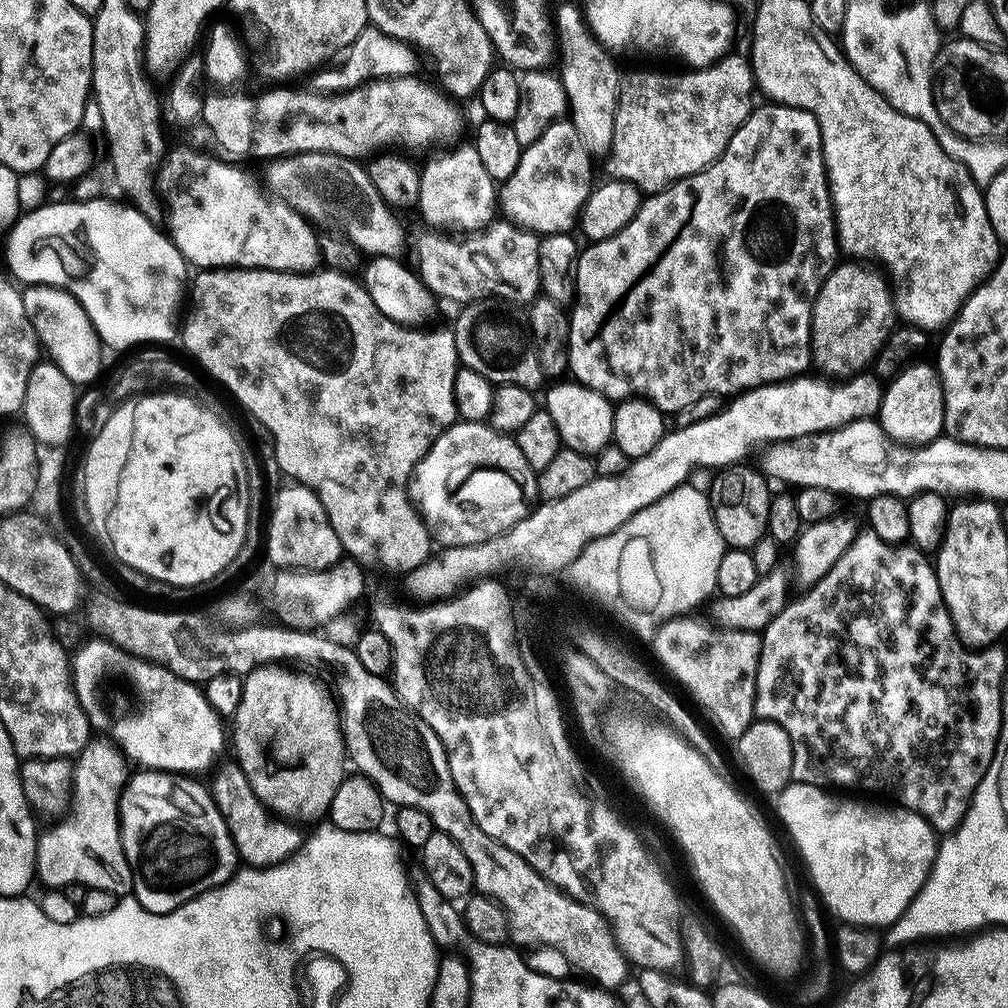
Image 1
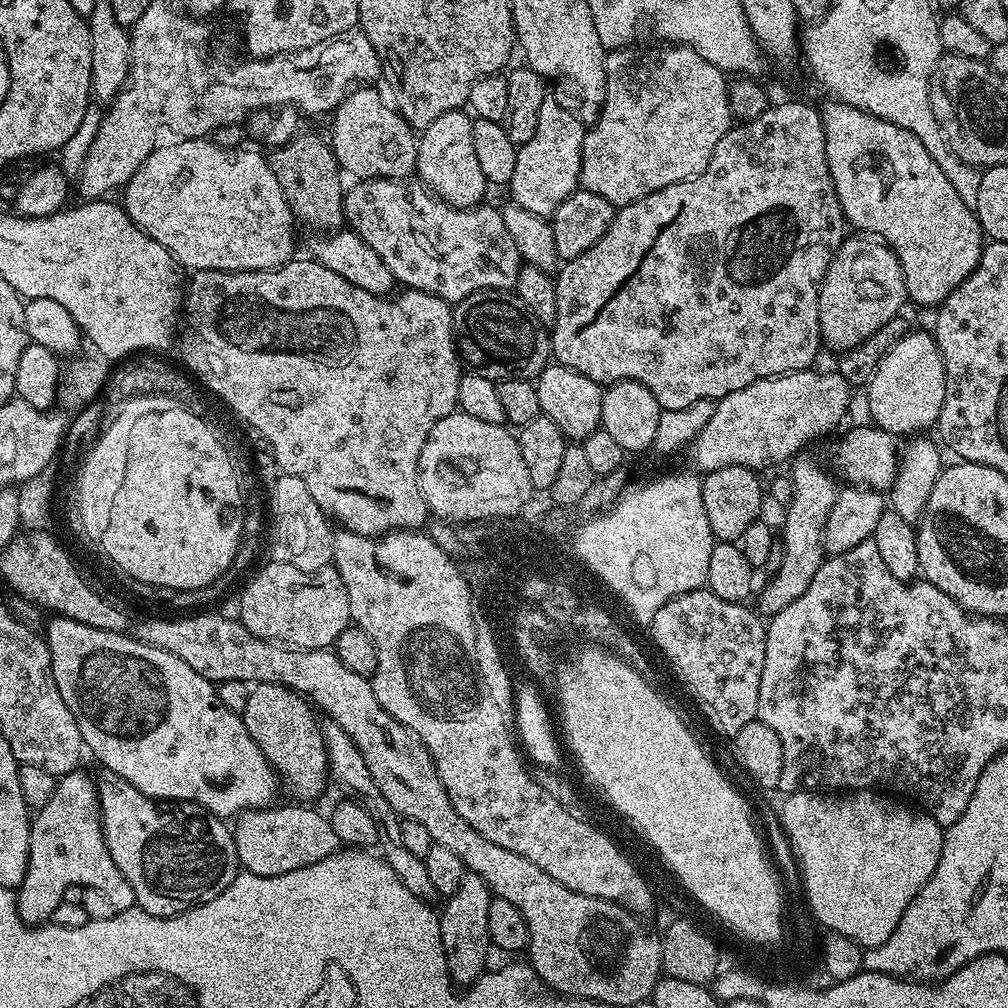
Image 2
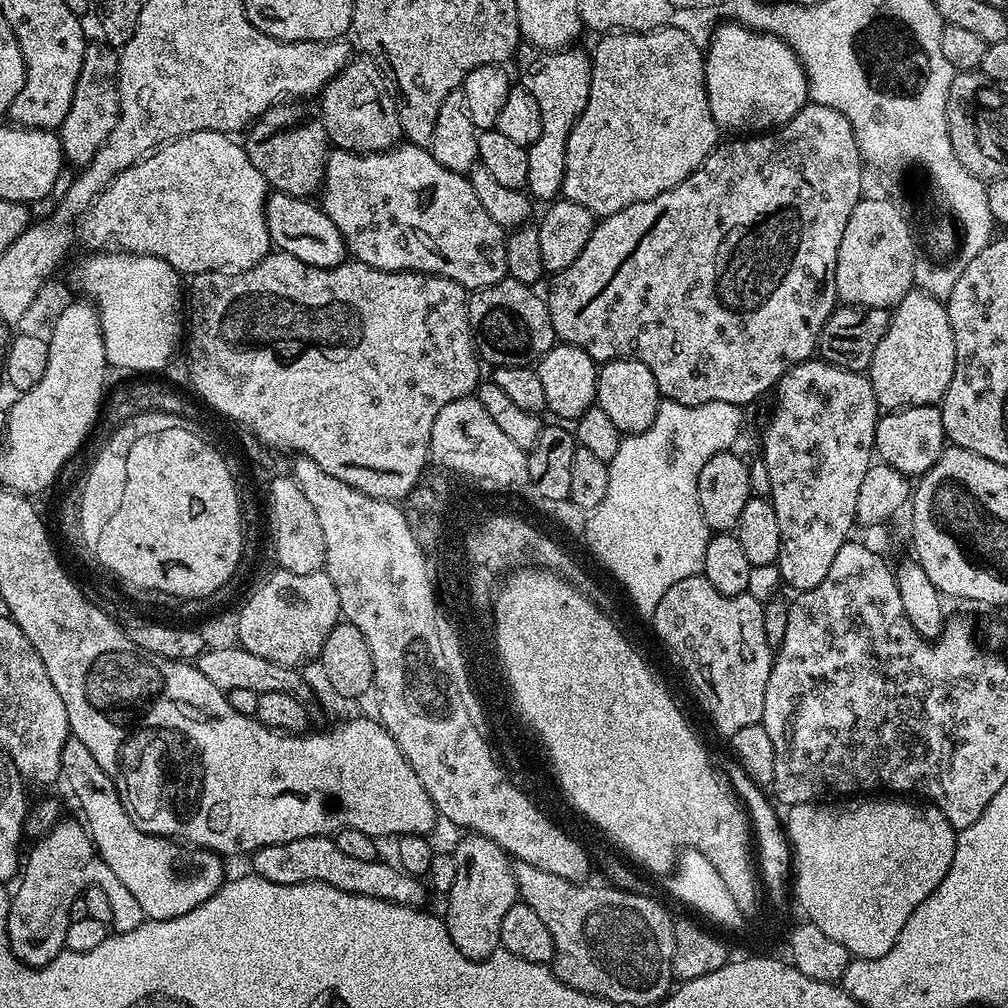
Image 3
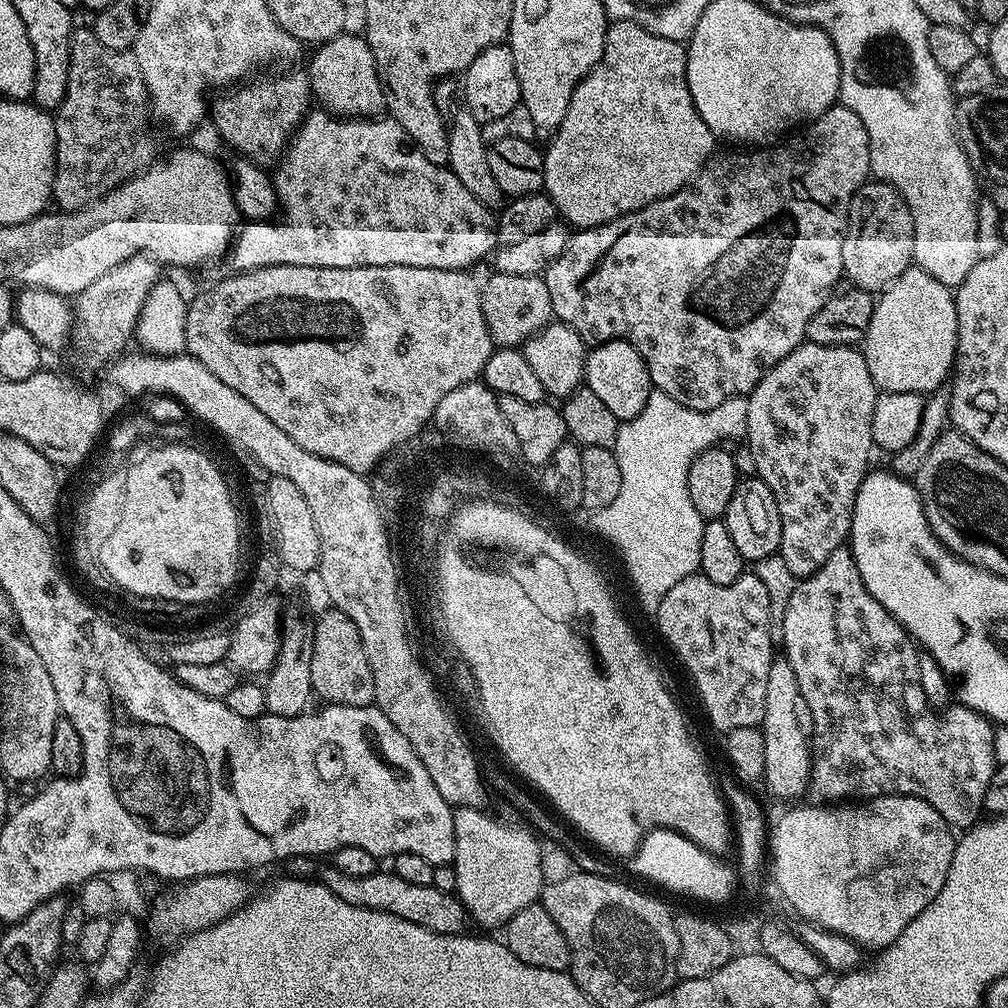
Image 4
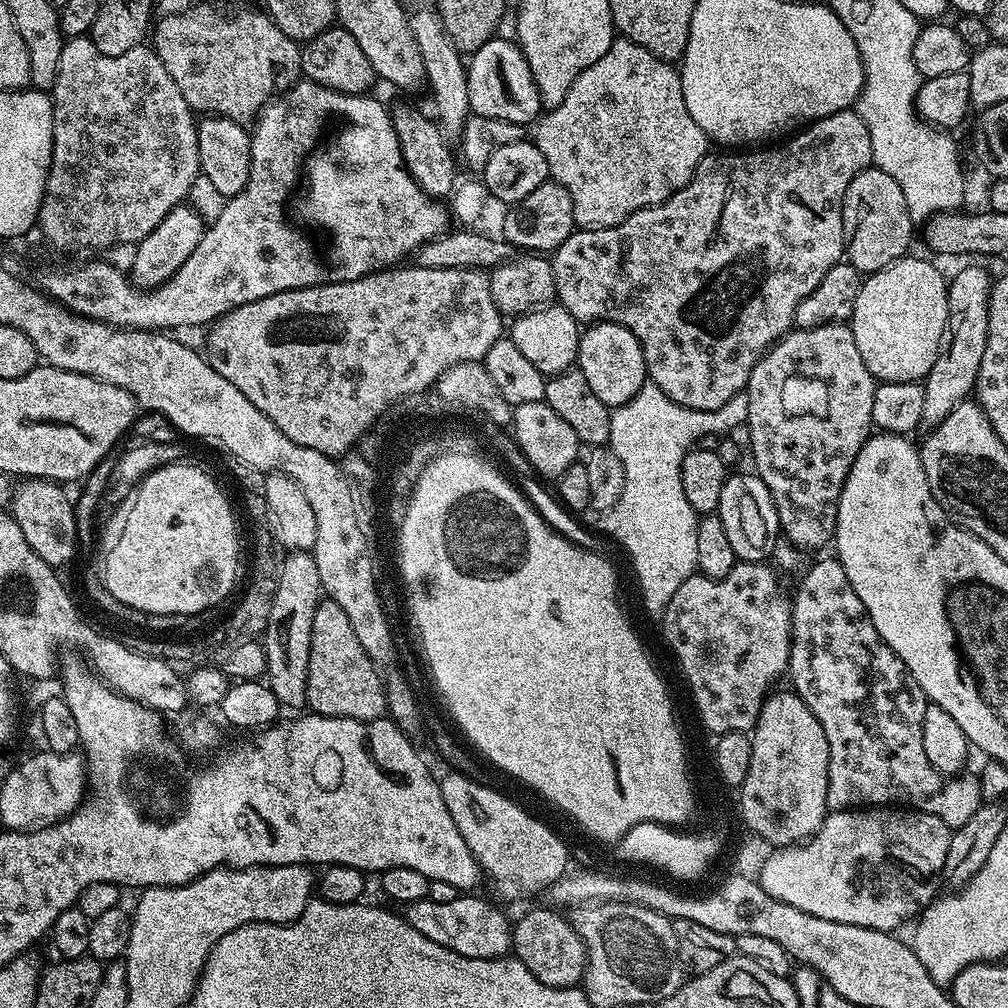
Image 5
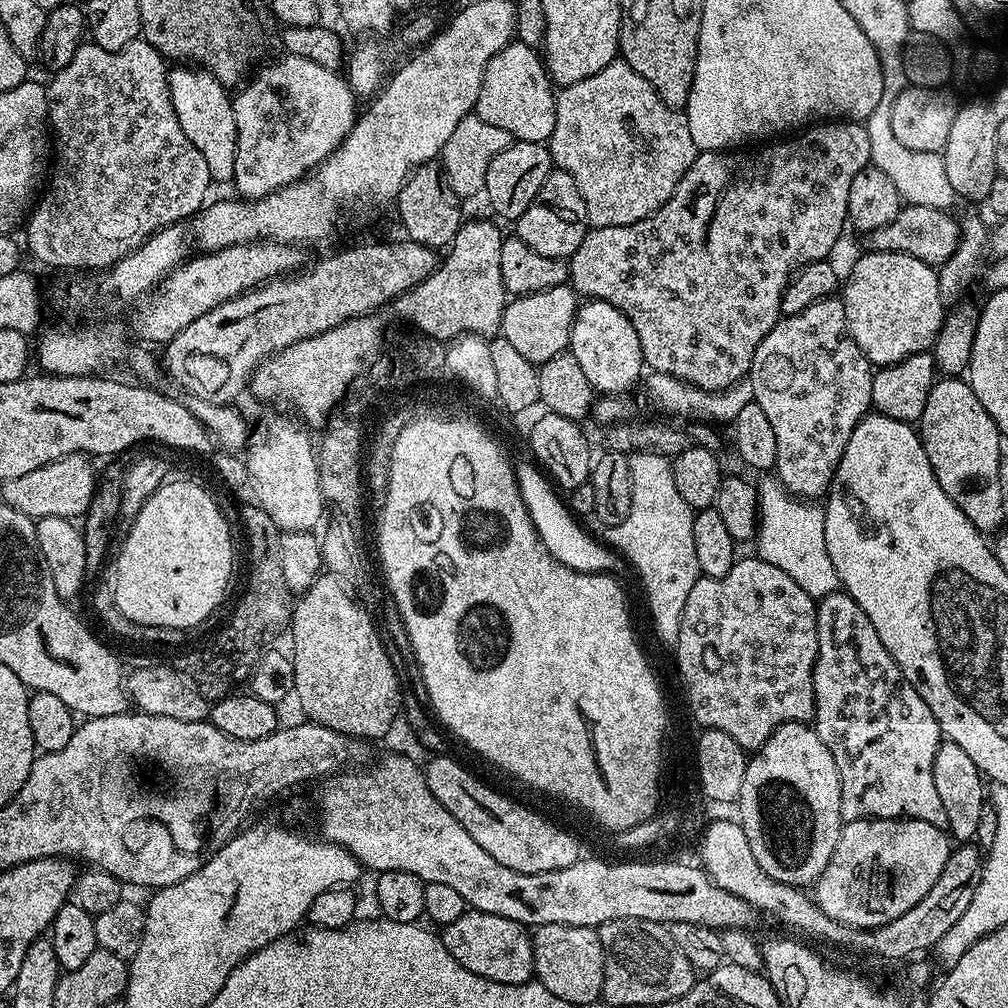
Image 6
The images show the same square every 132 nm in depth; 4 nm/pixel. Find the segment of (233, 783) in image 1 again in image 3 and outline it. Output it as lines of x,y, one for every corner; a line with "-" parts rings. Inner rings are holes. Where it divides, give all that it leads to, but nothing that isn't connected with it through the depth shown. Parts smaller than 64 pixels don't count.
311,836
298,838
289,844
275,844
259,848
251,853
251,871
275,884
305,884
308,880
321,880
324,884
350,894
362,894
370,898
388,900
392,904
401,904
407,908
420,908
424,900
424,888
419,879
408,872
400,871
395,863
383,864
380,858
370,862
361,862
358,858
349,858
338,850
331,836

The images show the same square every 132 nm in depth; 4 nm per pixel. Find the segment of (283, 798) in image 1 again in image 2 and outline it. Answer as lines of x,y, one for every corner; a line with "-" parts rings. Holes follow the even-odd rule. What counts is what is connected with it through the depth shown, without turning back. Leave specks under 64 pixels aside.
256,684
249,691
246,698
242,719
250,738
254,738
258,750
270,762
270,766
275,770
279,783
283,787
284,784
288,787
290,795
297,796
300,799
297,801
300,802
312,802
315,796
323,794
324,787
330,784
328,755
326,754
324,739
320,733
320,720
314,711
313,705
305,697
298,692
292,691
291,688
285,688
282,684

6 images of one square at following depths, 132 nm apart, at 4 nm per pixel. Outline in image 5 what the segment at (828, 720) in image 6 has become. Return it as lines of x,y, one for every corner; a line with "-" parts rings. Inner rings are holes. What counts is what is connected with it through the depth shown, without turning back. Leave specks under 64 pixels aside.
835,558
829,560
820,560
804,577
800,580
800,585
796,588
796,596
791,597
792,601
792,645
790,646
790,658
788,659
787,679
792,679
791,687
797,696
802,698
802,702
806,702
806,706
810,706
810,710
814,714
814,718
818,718
818,722
822,722
822,730
826,730
826,742
828,743
828,789
826,790
826,802
829,809
834,812
843,812
845,810
860,810
865,806
904,806
909,809
925,812
934,818
942,818
942,822
946,822
946,826
950,829
958,829
962,826
962,822
967,822
974,815
974,810
978,810
981,806
982,799
980,797
979,782
975,775
960,774
955,778
948,778
940,775
940,772
930,766
930,758
926,758
926,750
922,750
922,718
926,714
928,704
923,690
915,686
909,686
910,677
908,668
902,662
902,658
898,658
898,654
894,654
894,650
890,650
890,646
886,646
880,639
878,630
874,630
874,626
868,617
868,611
864,609
864,603
858,598
858,594
854,594
854,586
850,586
850,578
846,578
846,570
842,570
840,561

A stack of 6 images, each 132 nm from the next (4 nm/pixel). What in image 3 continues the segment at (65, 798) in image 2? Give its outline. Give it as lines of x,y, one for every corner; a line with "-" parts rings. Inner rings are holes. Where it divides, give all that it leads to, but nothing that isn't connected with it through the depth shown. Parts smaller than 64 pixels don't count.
61,819
33,843
36,845
29,852
27,849
26,859
18,876
20,885
16,892
14,888
8,901
8,944
12,953
29,968
46,966
60,952
65,951
70,902
81,896
84,889
92,884
97,884
106,898
110,898
110,928
113,933
134,930
146,919
134,894
130,894
130,890
122,886
119,878
114,878
114,870
106,866
106,862
96,851
87,827
79,819
76,820

